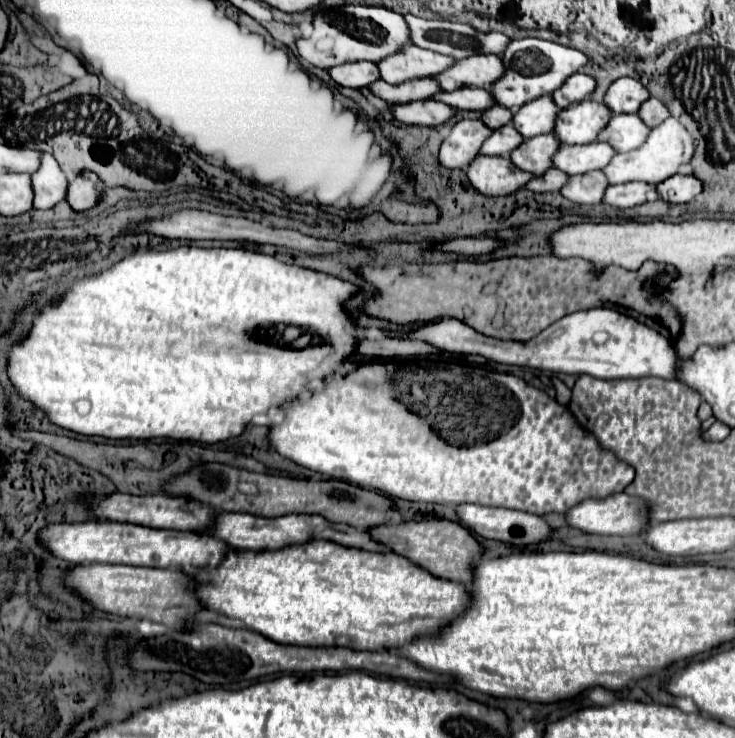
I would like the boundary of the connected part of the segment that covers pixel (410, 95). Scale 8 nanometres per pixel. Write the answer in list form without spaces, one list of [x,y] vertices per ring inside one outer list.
[[[377,79],[375,83],[371,83],[369,91],[387,103],[409,103],[417,99],[429,99],[433,93],[439,91],[439,85],[431,79],[413,79],[411,83],[397,85],[383,83],[381,79]]]

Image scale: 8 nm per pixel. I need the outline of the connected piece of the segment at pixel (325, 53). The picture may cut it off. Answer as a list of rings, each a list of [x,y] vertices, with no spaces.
[[[345,5],[345,7],[319,7],[313,17],[311,37],[297,39],[299,55],[321,69],[349,63],[349,61],[373,61],[403,49],[411,41],[407,39],[407,23],[403,15],[389,11],[385,7],[367,5]]]

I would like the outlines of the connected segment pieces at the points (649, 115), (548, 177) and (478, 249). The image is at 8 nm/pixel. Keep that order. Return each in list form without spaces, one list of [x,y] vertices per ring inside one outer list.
[[[649,97],[649,99],[643,103],[643,107],[639,107],[637,113],[639,113],[639,117],[643,119],[643,123],[647,123],[647,127],[655,127],[655,125],[659,125],[663,119],[669,117],[667,107],[665,107],[659,99],[653,99],[653,97]]]
[[[547,169],[543,175],[537,175],[527,183],[527,189],[531,191],[559,191],[567,183],[567,175],[557,169]]]
[[[461,237],[453,241],[445,241],[441,245],[443,251],[455,251],[463,255],[481,255],[493,251],[495,247],[499,247],[497,239],[479,239],[479,237]]]

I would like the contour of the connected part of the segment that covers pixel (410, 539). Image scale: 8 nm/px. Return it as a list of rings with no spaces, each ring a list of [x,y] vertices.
[[[429,519],[429,521],[407,521],[407,523],[385,523],[367,529],[375,543],[385,545],[389,551],[407,557],[411,563],[427,569],[431,575],[455,583],[467,583],[471,579],[471,561],[479,559],[481,547],[475,537],[459,523],[445,519]]]

